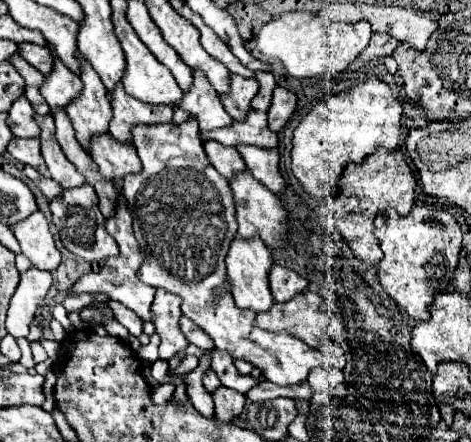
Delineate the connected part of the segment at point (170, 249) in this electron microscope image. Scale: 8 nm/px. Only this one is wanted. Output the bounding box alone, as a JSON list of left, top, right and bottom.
[124,118,324,386]

